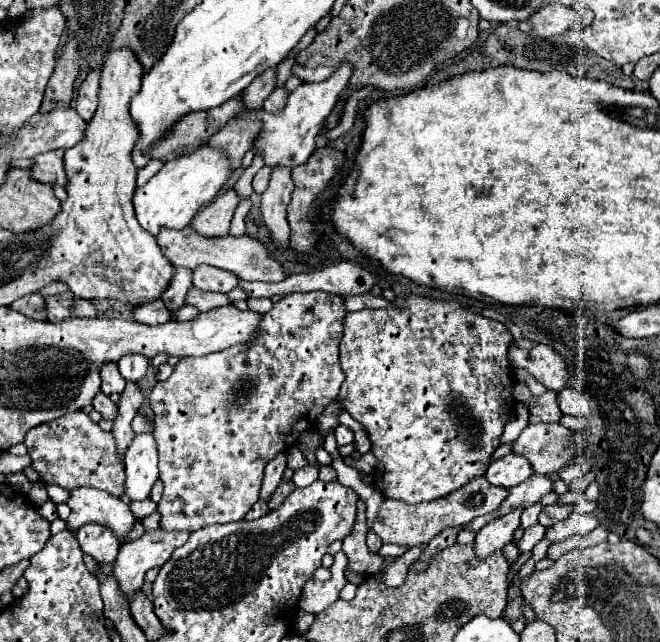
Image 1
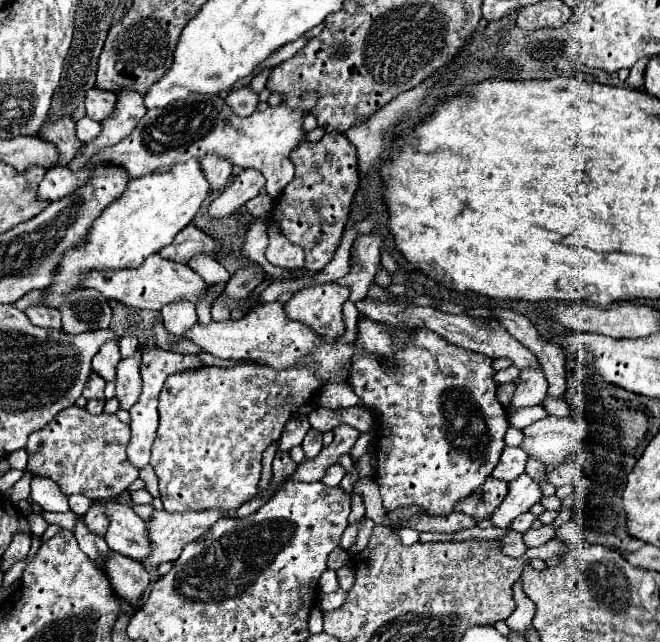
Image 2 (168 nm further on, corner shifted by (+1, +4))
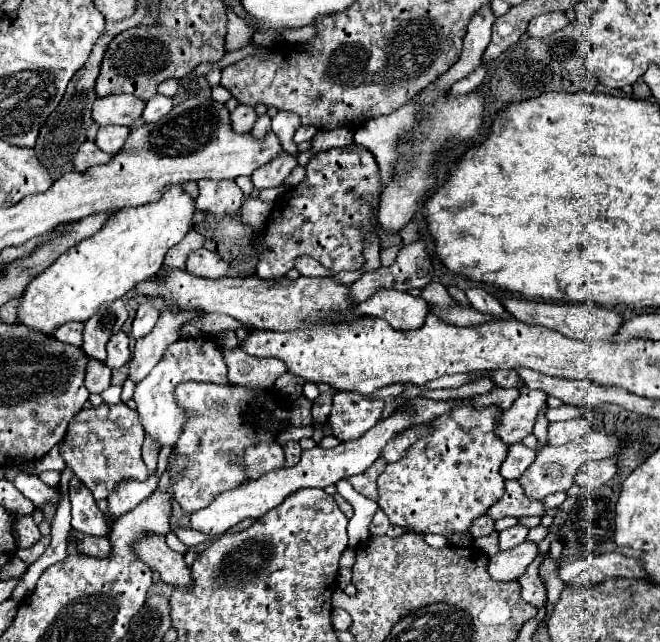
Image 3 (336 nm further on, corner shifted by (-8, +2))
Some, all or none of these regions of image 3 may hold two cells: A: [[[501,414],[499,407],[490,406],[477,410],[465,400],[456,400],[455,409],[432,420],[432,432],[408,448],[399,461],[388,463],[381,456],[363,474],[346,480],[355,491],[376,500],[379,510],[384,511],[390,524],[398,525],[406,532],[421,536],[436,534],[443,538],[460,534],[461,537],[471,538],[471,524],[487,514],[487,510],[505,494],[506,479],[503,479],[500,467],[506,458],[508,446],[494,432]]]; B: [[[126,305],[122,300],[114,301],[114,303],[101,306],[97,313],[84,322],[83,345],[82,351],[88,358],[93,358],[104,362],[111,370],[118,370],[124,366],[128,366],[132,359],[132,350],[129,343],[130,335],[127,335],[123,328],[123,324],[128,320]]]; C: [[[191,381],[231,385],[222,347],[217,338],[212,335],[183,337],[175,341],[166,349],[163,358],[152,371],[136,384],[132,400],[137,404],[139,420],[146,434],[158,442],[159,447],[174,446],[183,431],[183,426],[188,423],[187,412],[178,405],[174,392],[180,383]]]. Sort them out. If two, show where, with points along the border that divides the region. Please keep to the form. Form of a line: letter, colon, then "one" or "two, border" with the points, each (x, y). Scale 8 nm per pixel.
A: two, border (388, 463), (376, 478), (376, 500)
B: two, border (121, 330), (119, 329), (115, 332), (106, 342), (105, 349), (107, 355), (104, 362)
C: one

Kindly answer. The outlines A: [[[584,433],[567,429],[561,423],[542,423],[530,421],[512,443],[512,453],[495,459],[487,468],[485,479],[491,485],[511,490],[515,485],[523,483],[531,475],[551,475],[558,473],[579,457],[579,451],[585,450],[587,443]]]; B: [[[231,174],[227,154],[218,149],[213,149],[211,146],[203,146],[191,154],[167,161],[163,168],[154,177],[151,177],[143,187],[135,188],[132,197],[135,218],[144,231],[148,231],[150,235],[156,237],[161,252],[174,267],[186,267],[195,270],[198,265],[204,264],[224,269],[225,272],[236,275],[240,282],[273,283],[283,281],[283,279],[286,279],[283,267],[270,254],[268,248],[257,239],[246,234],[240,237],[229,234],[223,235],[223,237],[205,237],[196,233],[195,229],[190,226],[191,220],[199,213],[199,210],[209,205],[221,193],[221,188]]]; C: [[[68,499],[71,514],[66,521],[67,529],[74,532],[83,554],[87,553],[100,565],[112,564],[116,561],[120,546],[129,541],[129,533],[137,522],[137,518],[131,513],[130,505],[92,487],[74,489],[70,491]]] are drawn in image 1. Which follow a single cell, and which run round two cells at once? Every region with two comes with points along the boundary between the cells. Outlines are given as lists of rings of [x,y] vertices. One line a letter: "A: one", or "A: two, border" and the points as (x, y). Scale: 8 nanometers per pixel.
A: two, border (512, 452), (520, 454), (529, 463), (534, 473)
B: two, border (189, 226), (181, 229), (163, 228), (156, 235), (156, 238)
C: two, border (74, 532), (86, 522), (96, 522), (106, 526), (114, 534), (120, 545)

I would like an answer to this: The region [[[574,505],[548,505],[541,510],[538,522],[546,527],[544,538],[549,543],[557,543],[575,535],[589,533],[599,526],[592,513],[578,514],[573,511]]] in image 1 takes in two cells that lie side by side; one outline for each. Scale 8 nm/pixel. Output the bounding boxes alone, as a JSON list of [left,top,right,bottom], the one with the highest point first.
[[538,504,574,528],[544,512,599,543]]

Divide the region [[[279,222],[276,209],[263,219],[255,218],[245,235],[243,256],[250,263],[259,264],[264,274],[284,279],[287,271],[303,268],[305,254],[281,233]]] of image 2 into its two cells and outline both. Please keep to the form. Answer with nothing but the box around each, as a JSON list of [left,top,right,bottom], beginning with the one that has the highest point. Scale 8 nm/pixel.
[[263,209,305,271],[243,218,287,279]]

